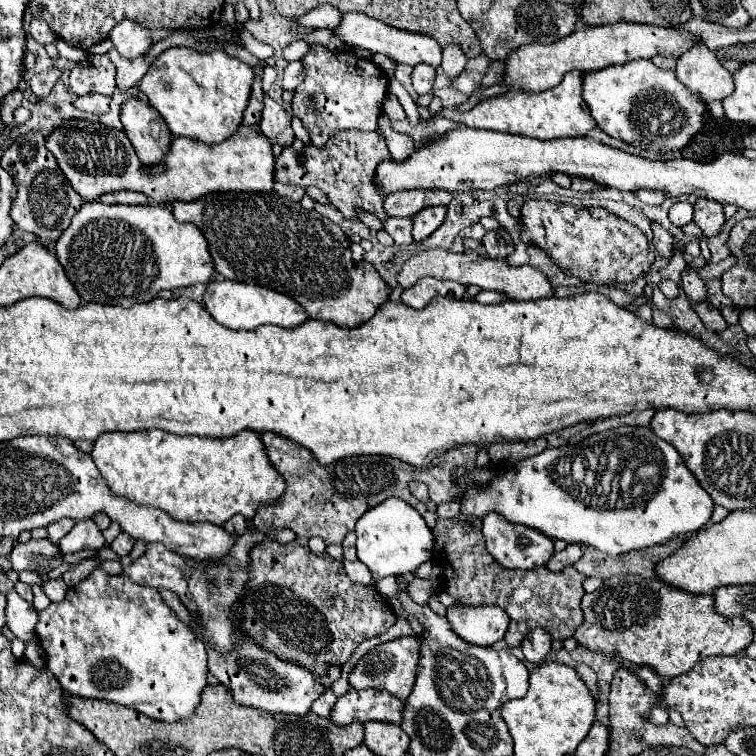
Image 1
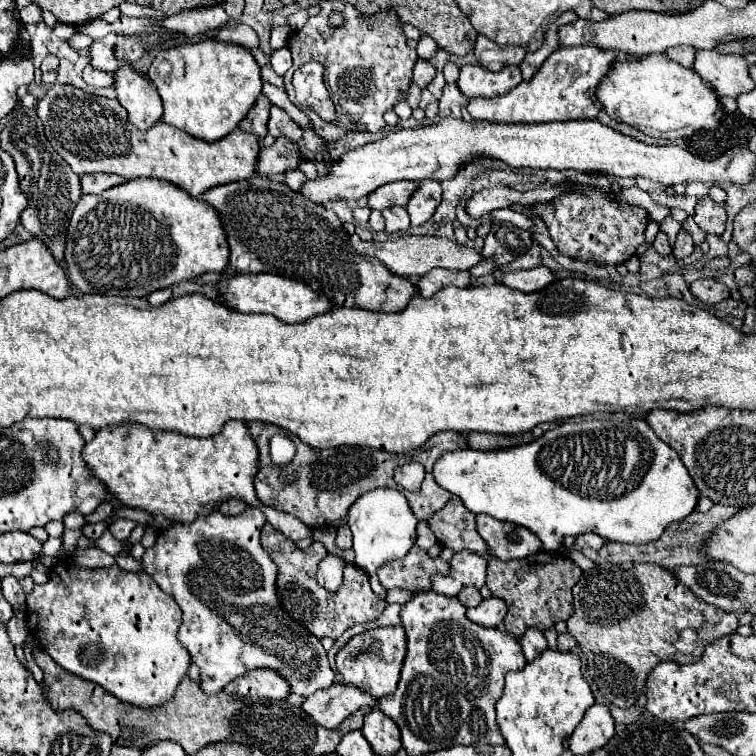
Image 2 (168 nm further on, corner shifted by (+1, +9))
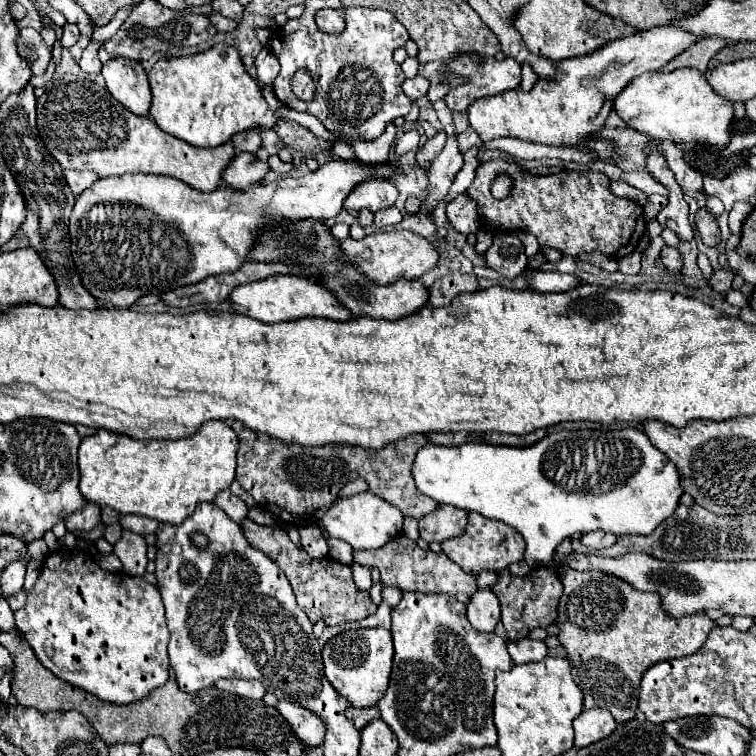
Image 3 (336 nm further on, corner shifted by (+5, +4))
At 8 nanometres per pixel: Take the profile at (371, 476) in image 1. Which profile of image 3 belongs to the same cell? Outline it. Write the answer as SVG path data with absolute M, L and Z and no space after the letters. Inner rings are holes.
M240 421L232 423L240 439L238 449L238 471L236 479L242 489L254 497L254 501L270 511L274 517L288 525L304 527L314 525L336 499L338 491L352 479L364 477L370 485L370 493L384 497L388 503L396 505L404 515L422 519L438 507L438 503L422 493L418 493L414 479L410 475L414 455L422 445L428 443L422 435L410 435L394 445L382 449L362 449L358 445L338 445L330 443L326 447L304 447L294 443L284 443L266 433L258 433L242 425Z

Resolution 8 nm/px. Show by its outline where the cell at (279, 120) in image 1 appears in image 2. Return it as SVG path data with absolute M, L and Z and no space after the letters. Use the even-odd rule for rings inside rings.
M278 106L270 108L270 120L268 120L268 134L278 138L278 136L286 136L292 142L298 142L302 138L302 130L300 126Z

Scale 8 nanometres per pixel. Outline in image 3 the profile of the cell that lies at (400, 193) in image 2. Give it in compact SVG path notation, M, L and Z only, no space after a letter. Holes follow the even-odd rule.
M362 181L350 197L346 197L346 209L370 209L376 213L378 209L392 207L398 197L398 191L392 181Z

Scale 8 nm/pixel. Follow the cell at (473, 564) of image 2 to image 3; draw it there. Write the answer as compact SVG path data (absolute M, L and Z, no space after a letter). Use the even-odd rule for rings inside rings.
M480 513L468 515L468 525L460 537L454 537L454 539L442 543L442 551L454 563L458 563L462 569L466 569L470 573L480 573L484 569L502 571L508 565L522 561L524 549L526 549L526 543L522 541L522 535L516 529L512 529L510 525L502 525L500 521L490 521L490 519L482 517Z

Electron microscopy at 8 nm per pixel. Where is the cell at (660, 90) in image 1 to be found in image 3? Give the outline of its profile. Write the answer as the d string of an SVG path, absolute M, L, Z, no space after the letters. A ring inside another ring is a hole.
M698 69L644 73L616 97L614 109L628 123L628 127L654 139L668 139L674 143L698 141L716 147L726 147L730 143L734 105L732 101L726 101L726 97L714 93L706 75Z

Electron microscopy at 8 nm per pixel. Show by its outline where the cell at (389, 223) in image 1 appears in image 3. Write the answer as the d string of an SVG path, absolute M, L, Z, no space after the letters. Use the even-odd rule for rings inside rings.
M388 207L388 209L380 209L374 213L374 225L384 229L384 227L392 227L396 223L402 221L402 215L396 207Z

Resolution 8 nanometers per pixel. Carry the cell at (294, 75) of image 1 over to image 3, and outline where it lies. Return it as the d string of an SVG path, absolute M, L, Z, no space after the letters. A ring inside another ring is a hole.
M264 47L264 49L260 51L260 55L256 57L254 63L256 63L258 81L260 81L262 85L272 85L272 81L274 81L276 75L278 75L278 61L276 61L276 57L272 57L270 49Z

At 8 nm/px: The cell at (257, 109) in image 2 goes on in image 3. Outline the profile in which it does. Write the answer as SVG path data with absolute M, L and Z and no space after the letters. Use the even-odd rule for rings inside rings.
M250 129L246 133L238 133L232 137L232 145L236 151L248 151L248 153L256 153L262 145L260 141L260 131L258 129Z

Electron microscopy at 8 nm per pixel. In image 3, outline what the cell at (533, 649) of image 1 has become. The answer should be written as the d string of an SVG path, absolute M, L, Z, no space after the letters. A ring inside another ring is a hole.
M518 639L518 641L508 641L508 653L512 657L512 663L532 663L540 661L548 655L548 647L542 641L534 639Z

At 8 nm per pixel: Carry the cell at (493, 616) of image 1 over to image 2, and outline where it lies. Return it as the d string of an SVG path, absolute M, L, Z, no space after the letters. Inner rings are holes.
M488 598L488 600L482 600L480 606L476 608L468 608L466 610L466 616L480 624L480 626L488 626L488 628L498 628L502 622L504 622L504 616L506 616L506 604L504 600L500 598Z

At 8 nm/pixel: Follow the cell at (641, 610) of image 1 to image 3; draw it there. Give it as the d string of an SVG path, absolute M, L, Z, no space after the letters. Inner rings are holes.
M564 569L562 585L564 585L564 593L560 597L558 617L556 617L556 625L560 629L558 641L566 651L566 657L572 663L572 667L576 669L584 667L584 681L576 681L576 685L584 693L584 707L608 709L616 721L634 719L638 709L640 679L648 667L666 659L676 659L676 657L686 657L696 653L706 641L710 629L714 627L714 621L706 613L694 613L690 617L670 617L660 607L658 593L638 591L628 583L618 581L618 577L606 573L596 573L596 571L580 573L574 569Z

